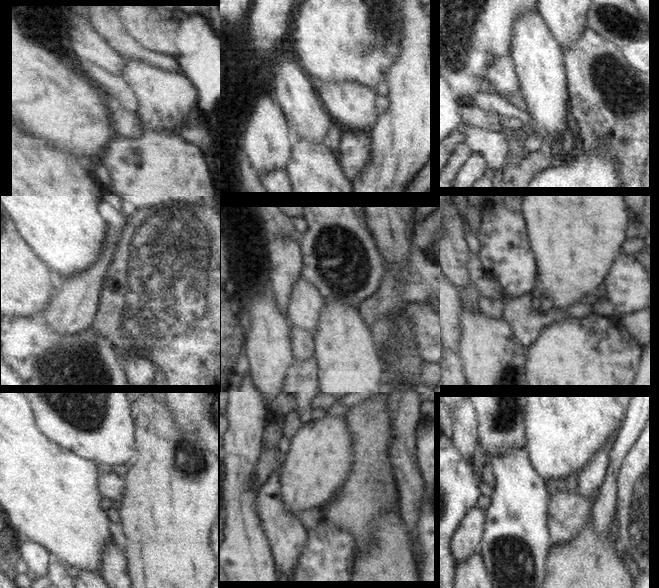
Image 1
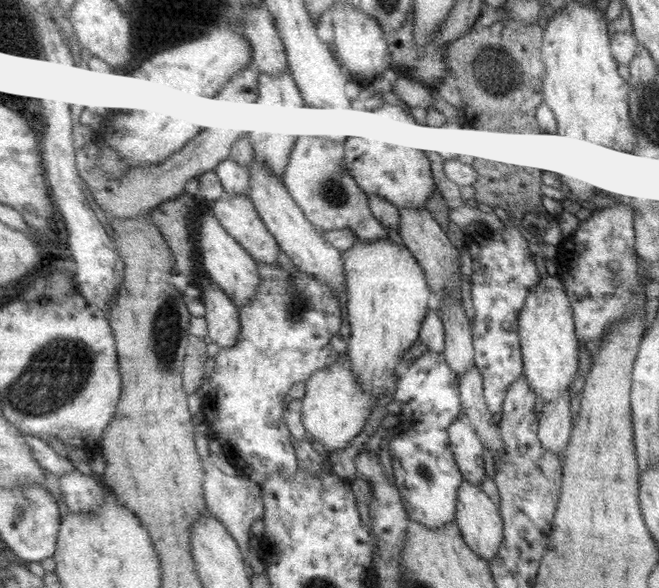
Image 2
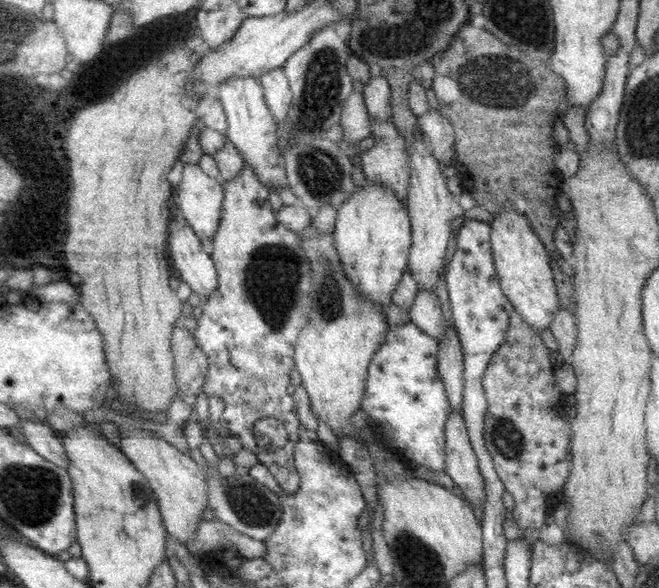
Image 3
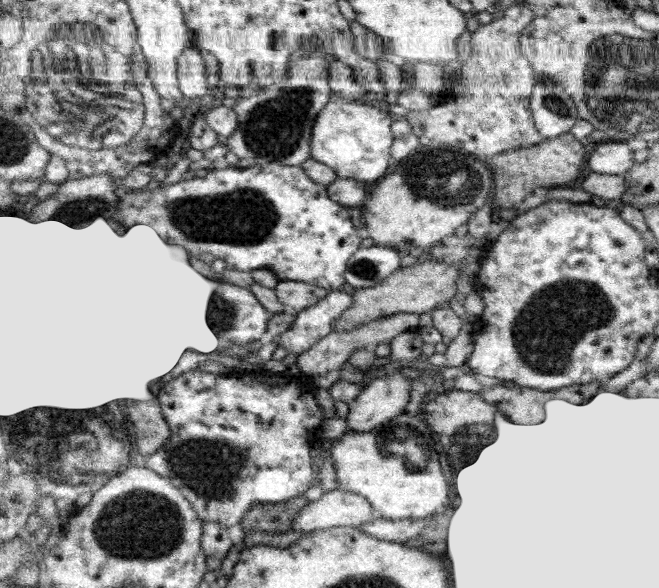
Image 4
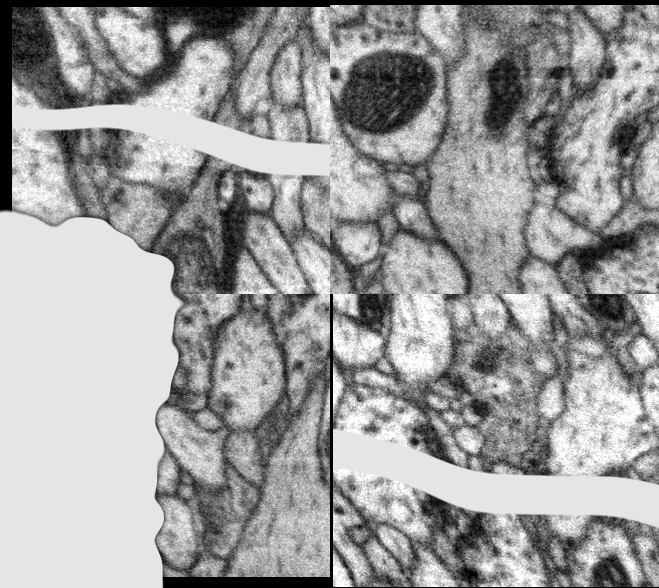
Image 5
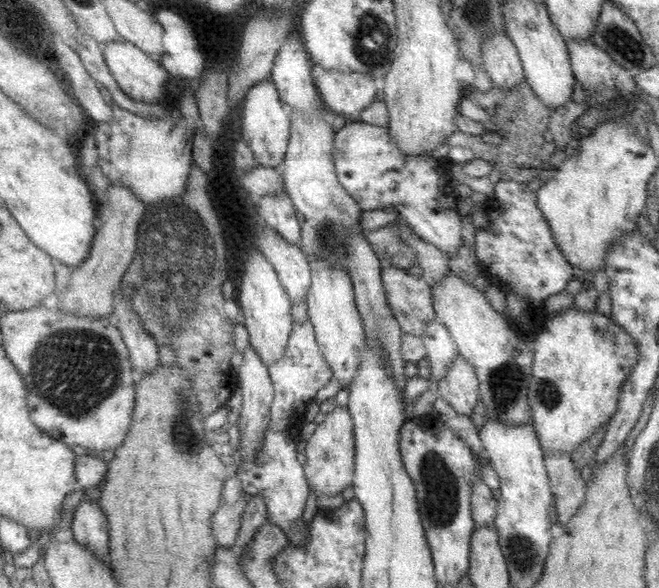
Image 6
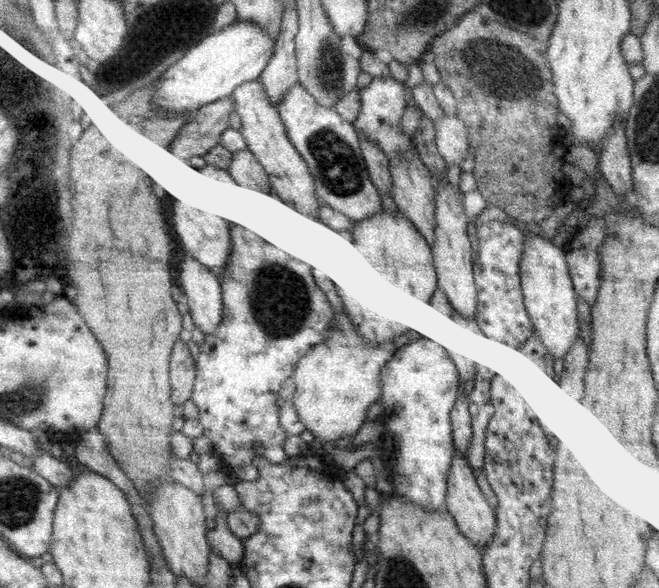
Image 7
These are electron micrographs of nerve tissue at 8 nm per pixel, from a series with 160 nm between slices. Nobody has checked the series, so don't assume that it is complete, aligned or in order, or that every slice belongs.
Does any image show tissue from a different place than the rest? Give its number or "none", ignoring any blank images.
4

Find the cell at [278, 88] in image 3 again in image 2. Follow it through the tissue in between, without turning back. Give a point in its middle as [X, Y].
[318, 176]

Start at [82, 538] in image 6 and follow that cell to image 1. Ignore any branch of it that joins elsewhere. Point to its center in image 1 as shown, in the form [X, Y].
[116, 570]

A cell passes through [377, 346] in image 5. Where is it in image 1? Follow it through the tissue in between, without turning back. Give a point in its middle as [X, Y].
[353, 105]

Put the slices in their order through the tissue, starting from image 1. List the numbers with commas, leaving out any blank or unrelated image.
1, 6, 5, 2, 7, 3

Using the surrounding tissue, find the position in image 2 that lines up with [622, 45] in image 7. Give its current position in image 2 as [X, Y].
[604, 35]

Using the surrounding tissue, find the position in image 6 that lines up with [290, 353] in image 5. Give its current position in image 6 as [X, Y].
[617, 346]

